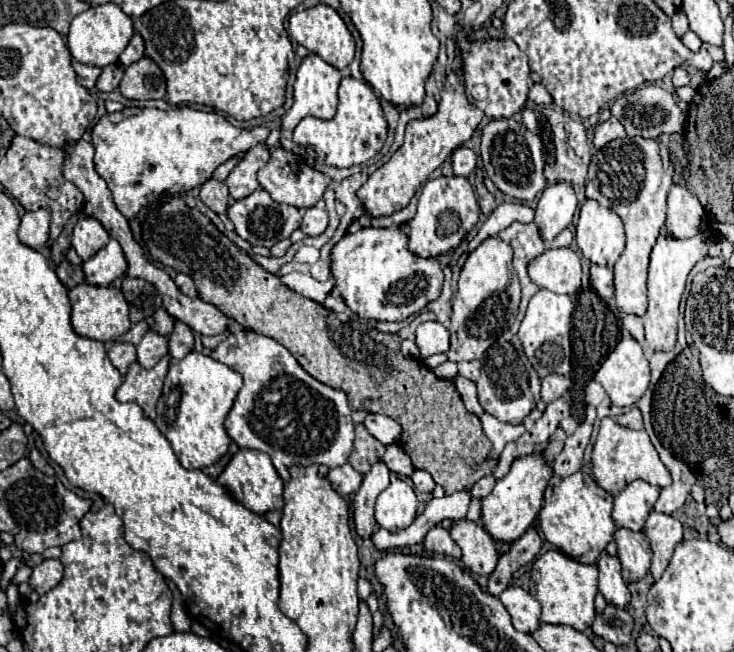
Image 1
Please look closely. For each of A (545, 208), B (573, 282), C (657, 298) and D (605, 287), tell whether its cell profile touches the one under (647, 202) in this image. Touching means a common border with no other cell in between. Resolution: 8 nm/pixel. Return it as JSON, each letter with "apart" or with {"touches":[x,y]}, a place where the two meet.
{"A":"apart","B":"apart","C":{"touches":[647,274]},"D":{"touches":[613,284]}}

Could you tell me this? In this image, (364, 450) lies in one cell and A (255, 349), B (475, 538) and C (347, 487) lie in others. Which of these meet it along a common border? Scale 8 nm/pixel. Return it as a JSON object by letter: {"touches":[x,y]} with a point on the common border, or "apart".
{"A":{"touches":[353,443]},"B":"apart","C":{"touches":[354,468]}}

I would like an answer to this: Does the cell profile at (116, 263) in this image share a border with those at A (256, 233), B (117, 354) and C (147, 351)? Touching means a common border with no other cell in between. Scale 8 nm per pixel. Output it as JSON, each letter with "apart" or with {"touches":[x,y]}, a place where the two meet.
{"A":"apart","B":"apart","C":"apart"}

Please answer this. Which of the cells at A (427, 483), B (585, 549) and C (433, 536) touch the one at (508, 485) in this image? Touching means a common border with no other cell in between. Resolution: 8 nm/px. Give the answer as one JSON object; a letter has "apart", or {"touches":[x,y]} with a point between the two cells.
{"A":"apart","B":{"touches":[540,508]},"C":"apart"}

